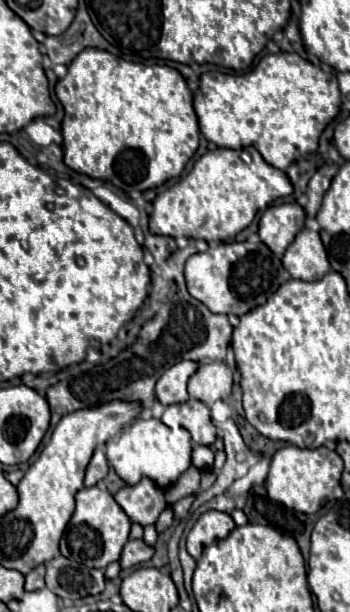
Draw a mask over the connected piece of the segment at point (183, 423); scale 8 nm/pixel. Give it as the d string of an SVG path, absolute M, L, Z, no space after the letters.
M188 399L186 403L178 405L168 405L162 423L168 427L186 427L194 439L194 443L200 445L212 445L216 441L216 427L210 419L210 409L198 401L198 399Z

